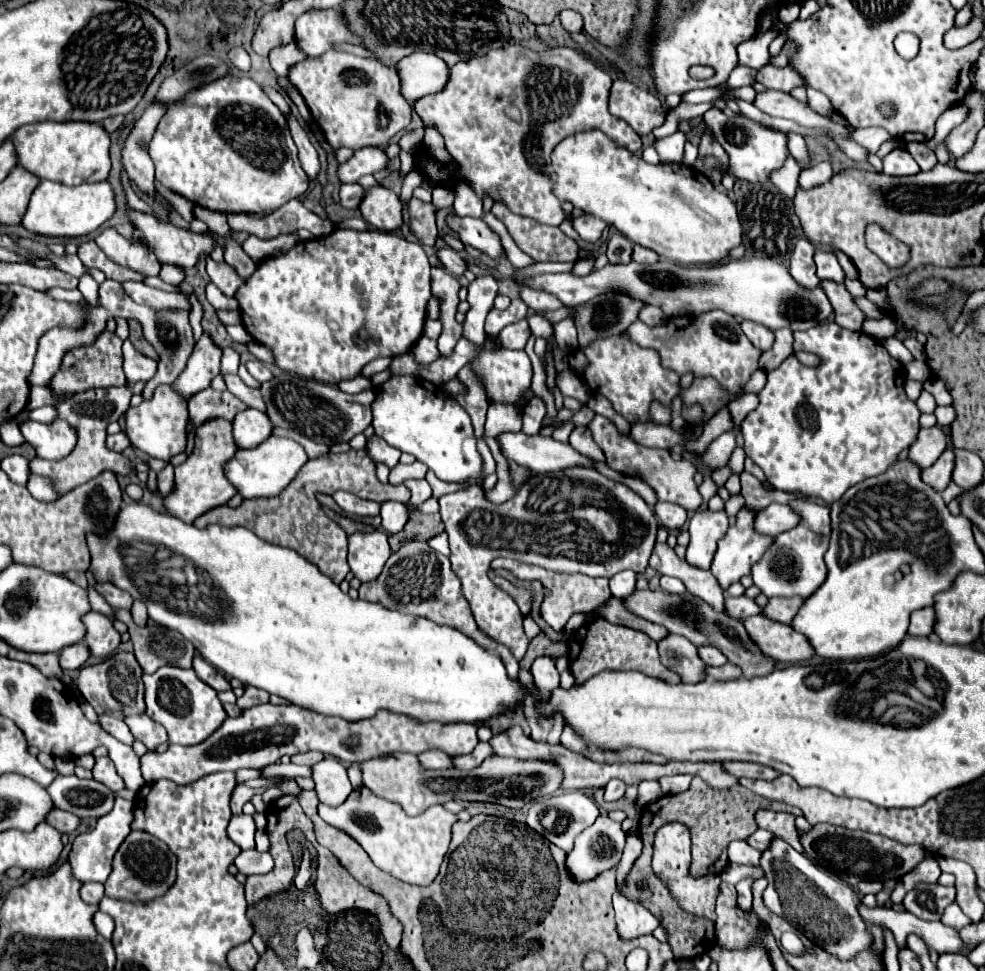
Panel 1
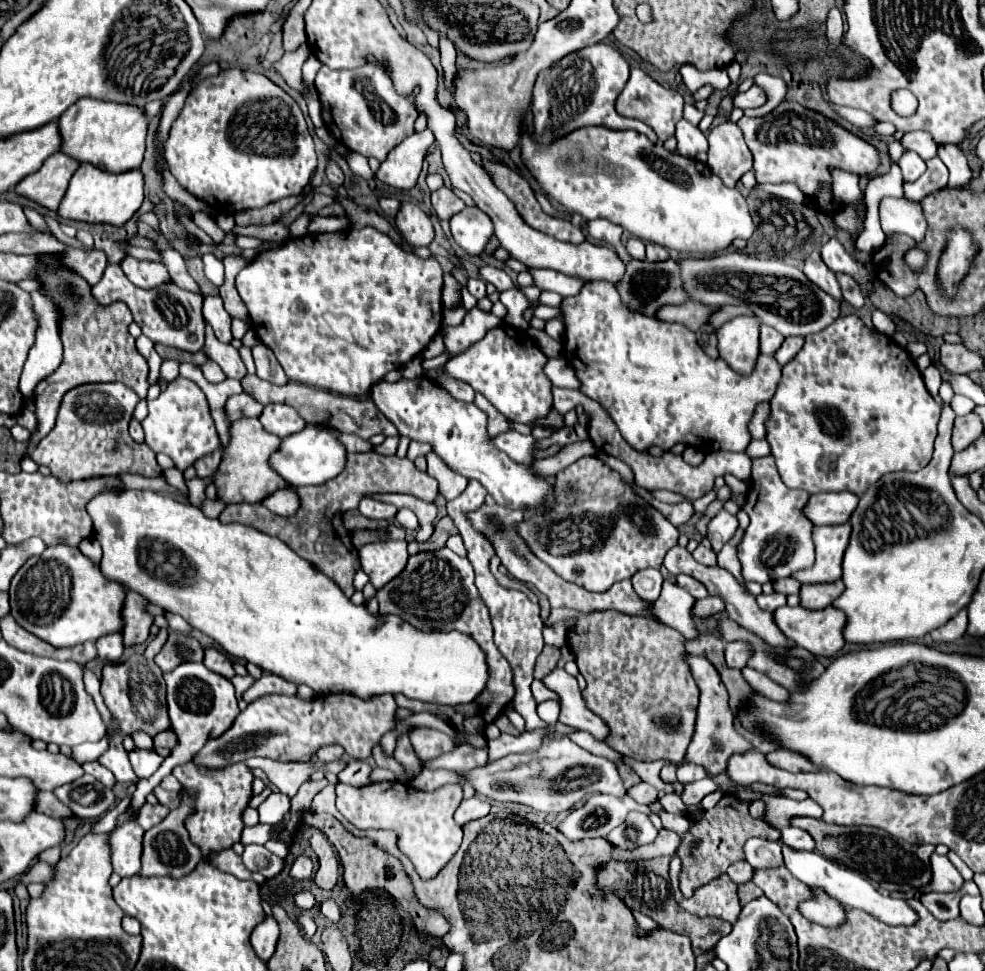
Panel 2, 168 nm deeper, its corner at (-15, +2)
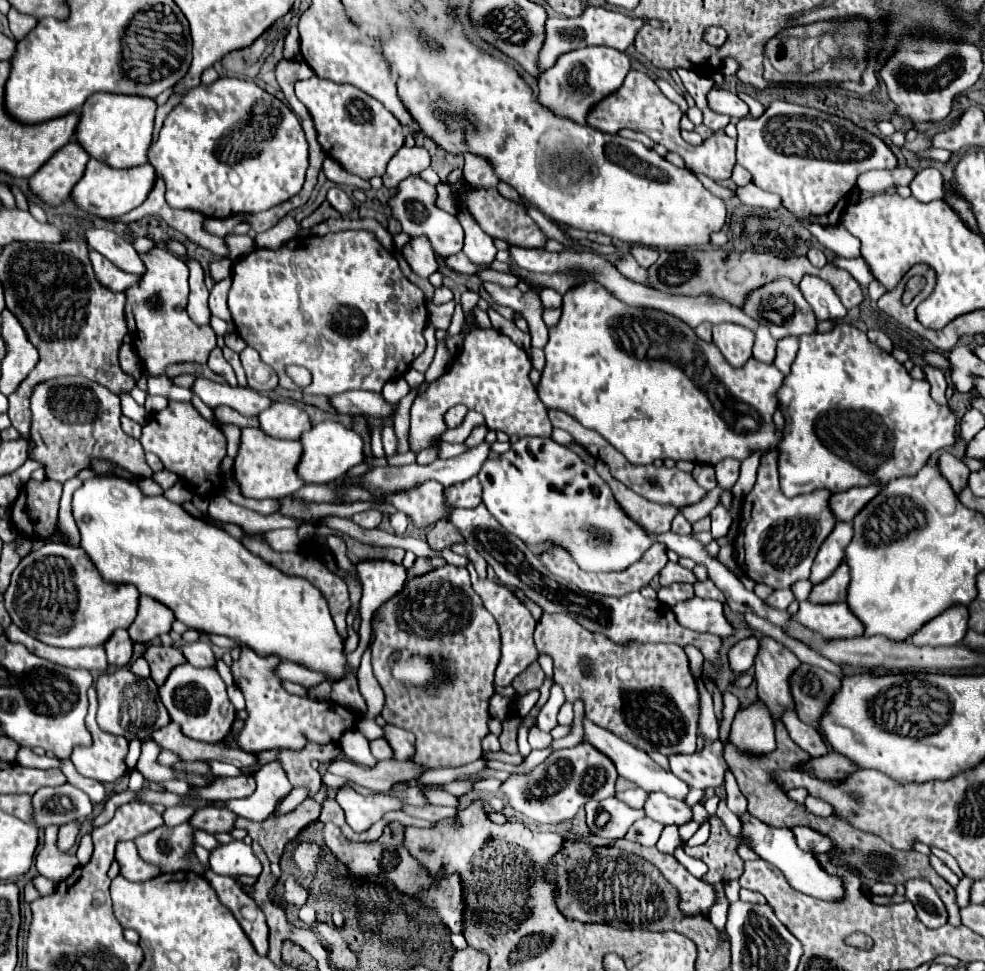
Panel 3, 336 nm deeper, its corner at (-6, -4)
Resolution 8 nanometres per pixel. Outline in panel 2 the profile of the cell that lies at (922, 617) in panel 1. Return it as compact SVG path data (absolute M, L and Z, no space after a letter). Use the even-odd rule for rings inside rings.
M961 610L955 618L951 618L947 624L943 624L937 630L931 630L931 638L935 642L953 642L961 638L967 630L967 610Z

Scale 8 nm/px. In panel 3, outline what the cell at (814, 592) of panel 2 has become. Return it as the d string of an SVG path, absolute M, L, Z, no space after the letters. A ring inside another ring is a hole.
M842 562L828 580L824 580L812 588L808 600L812 600L814 604L844 602L848 584L850 584L850 568L846 562Z

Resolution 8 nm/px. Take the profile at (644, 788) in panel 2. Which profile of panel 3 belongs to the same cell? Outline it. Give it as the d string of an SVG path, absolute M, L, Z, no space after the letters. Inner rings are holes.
M662 792L648 794L644 804L646 816L662 822L662 824L674 824L682 826L692 820L692 808L680 800L674 800Z

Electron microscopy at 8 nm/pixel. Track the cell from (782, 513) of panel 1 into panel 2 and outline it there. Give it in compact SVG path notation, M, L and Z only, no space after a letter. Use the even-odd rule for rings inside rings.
M839 492L839 494L813 494L809 496L803 516L811 520L815 526L823 524L843 524L849 520L851 512L855 510L859 496Z

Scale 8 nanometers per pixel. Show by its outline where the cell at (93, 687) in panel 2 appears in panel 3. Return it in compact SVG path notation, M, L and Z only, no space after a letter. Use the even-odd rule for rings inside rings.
M92 686L88 690L88 716L86 716L86 728L92 734L90 746L74 746L70 760L74 768L86 776L94 778L98 782L116 782L126 770L126 754L128 754L128 740L124 736L114 736L110 732L104 732L96 722L98 712L98 696L96 688Z

